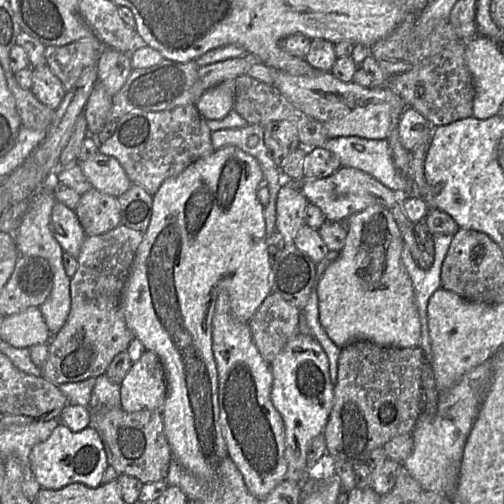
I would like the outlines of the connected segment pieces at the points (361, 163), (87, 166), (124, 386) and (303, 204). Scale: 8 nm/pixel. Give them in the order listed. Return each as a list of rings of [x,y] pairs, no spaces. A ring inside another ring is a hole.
[[[341,136],[328,138],[323,147],[334,153],[342,166],[362,170],[388,188],[408,193],[408,183],[394,165],[387,139]]]
[[[99,151],[78,164],[91,183],[98,191],[118,198],[132,185],[120,163],[112,156],[101,154]]]
[[[150,350],[132,363],[119,384],[122,409],[127,412],[160,410],[163,407],[167,385],[166,373],[160,358]]]
[[[284,182],[281,186],[277,198],[276,229],[282,234],[285,244],[294,242],[299,229],[306,224],[305,212],[308,203],[307,198],[298,185]]]

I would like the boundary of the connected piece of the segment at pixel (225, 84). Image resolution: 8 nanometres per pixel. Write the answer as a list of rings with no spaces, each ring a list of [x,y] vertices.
[[[226,80],[205,90],[195,105],[199,113],[208,120],[225,117],[233,109],[234,102],[234,80]]]

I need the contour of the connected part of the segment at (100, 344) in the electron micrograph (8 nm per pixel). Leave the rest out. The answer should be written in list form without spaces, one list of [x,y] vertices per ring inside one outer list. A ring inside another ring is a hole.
[[[120,223],[104,234],[85,236],[76,257],[76,272],[70,278],[69,313],[61,329],[51,336],[49,355],[41,368],[42,377],[49,382],[62,385],[98,377],[134,338],[123,318],[120,301],[143,234]]]

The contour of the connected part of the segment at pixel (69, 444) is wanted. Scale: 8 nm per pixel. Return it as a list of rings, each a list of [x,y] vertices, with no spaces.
[[[60,422],[51,435],[36,444],[29,455],[33,475],[41,488],[60,489],[69,484],[81,483],[88,487],[98,487],[104,470],[108,466],[102,439],[94,426],[73,432]]]

